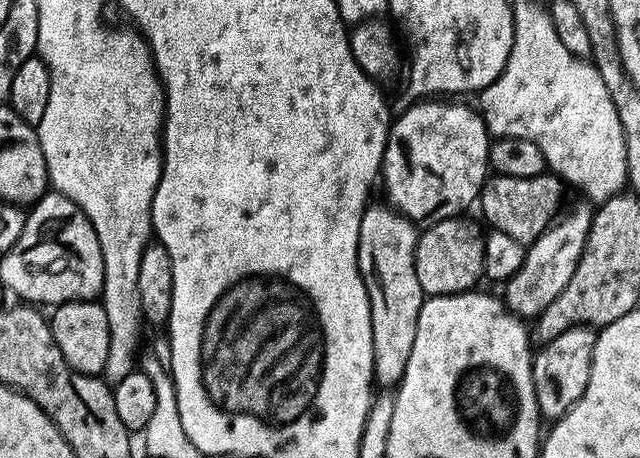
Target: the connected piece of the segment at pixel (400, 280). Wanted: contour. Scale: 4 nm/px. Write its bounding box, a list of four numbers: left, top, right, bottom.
[357,203,425,387]

